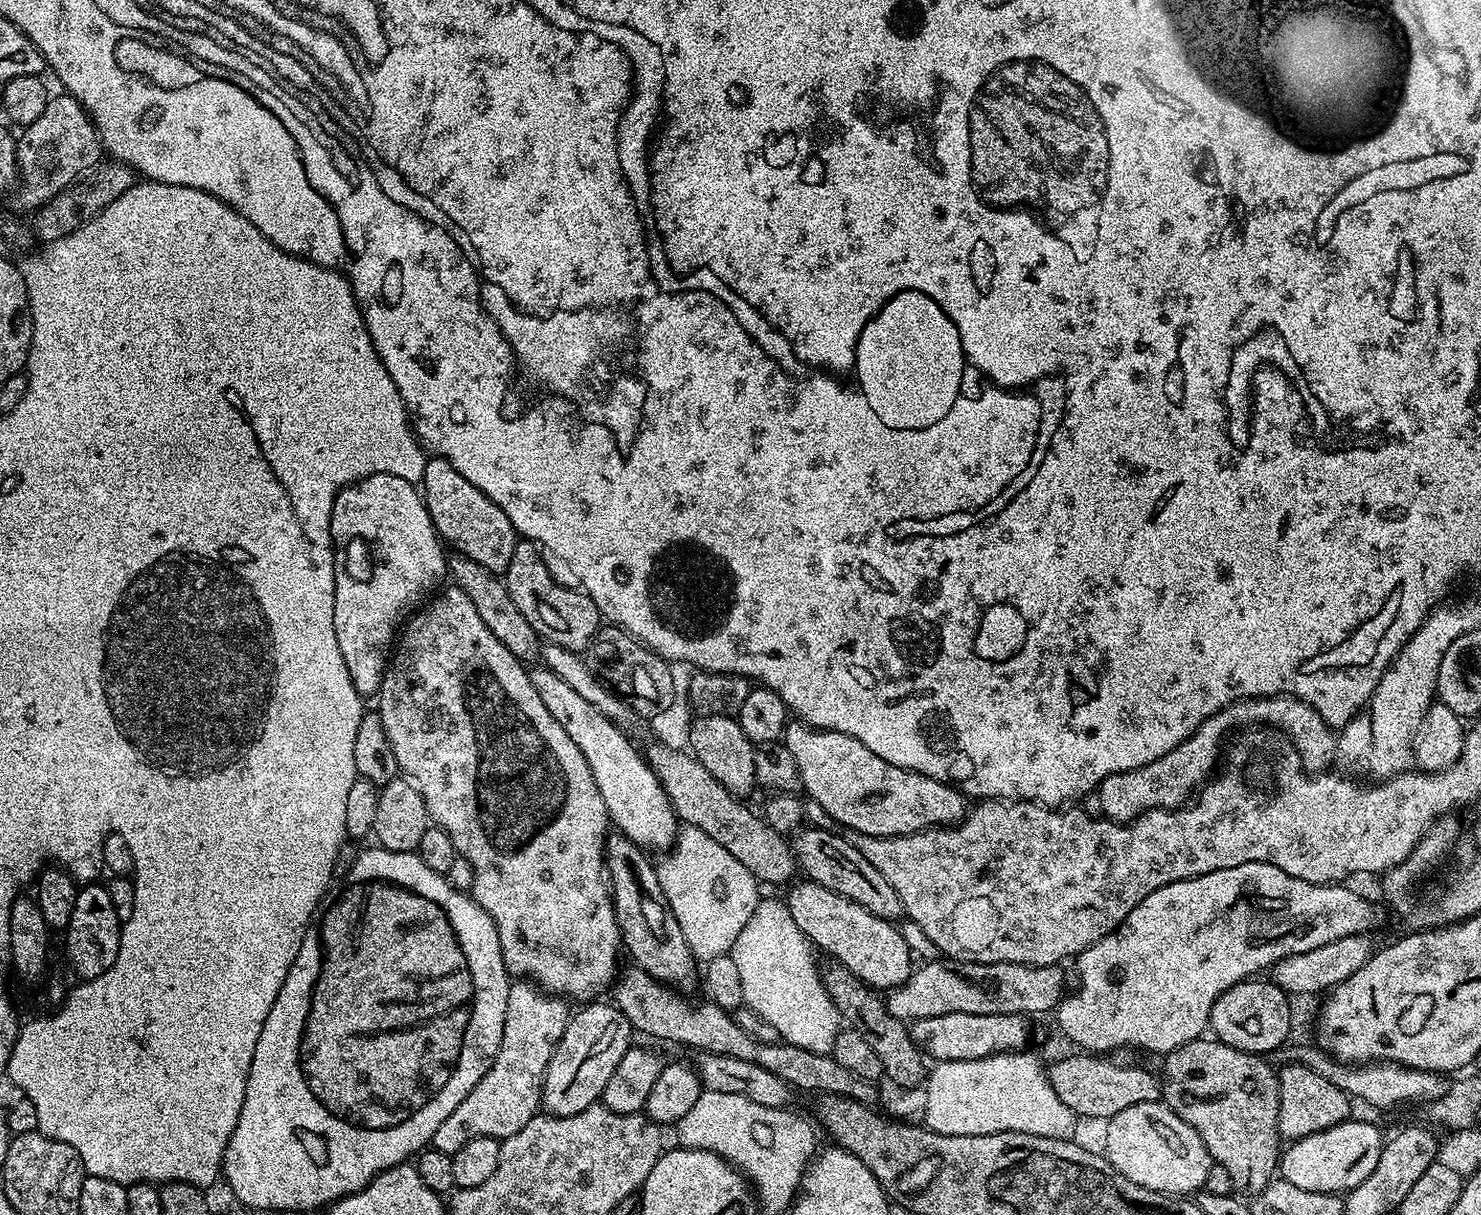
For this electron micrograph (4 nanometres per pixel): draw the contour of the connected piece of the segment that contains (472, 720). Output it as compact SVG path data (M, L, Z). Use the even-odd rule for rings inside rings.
M448 586L403 625L388 667L384 670L384 681L381 682L378 693L378 711L382 726L386 726L386 738L390 738L390 746L394 746L394 758L400 772L413 781L422 794L431 823L446 830L457 853L467 859L473 868L470 895L496 923L498 938L502 942L502 958L509 973L513 977L535 982L543 991L553 996L567 998L569 1001L592 1002L608 983L609 987L617 979L616 959L620 952L622 956L620 931L612 905L610 885L606 879L604 842L610 832L610 821L606 802L602 802L602 794L598 794L594 774L590 774L590 766L586 766L582 750L574 746L574 741L567 736L566 730L562 730L562 726L558 726L557 720L550 715L550 710L546 710L528 673L529 669L521 660L510 654L510 650L506 650L506 646L502 646L502 642L494 638L494 634L490 634L490 630L486 630L486 622L482 622L478 610L474 610L470 603L470 598L466 598L460 588Z

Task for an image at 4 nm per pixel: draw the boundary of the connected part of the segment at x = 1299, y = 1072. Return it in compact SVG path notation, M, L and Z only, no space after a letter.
M1288 1064L1279 1069L1278 1075L1278 1130L1285 1141L1301 1140L1330 1126L1338 1126L1353 1115L1353 1101L1349 1095L1320 1074L1308 1070L1306 1066Z

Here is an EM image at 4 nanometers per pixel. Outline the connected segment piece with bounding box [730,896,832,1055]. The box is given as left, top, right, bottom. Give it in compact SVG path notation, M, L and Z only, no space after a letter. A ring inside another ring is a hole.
M767 896L758 900L750 921L746 922L741 934L733 937L731 944L730 955L742 980L743 1003L766 1023L775 1026L785 1043L801 1046L812 1053L831 1053L828 1028L800 1028L800 1016L784 1016L784 1012L800 1008L800 1000L796 1000L796 1004L780 1004L784 996L796 996L796 988L808 988L812 976L820 972L814 958L815 949L790 917L787 903Z

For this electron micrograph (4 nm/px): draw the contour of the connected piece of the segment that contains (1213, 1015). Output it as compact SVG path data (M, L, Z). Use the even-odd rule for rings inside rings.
M1249 978L1238 982L1214 1002L1208 1015L1211 1035L1243 1052L1265 1054L1282 1047L1292 1032L1292 1008L1288 1000L1289 993L1283 992L1271 979Z

